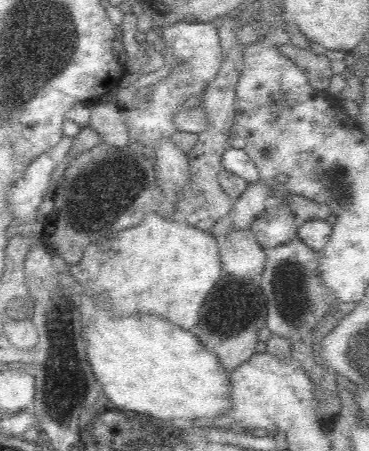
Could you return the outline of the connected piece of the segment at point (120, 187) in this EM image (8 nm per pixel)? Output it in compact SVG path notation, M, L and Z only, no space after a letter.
M101 143L69 161L65 175L57 181L57 189L49 195L49 207L37 233L51 253L61 253L67 265L79 265L91 243L99 243L103 237L115 235L115 231L135 227L149 213L163 215L165 219L177 213L175 203L159 189L155 165L143 153Z

